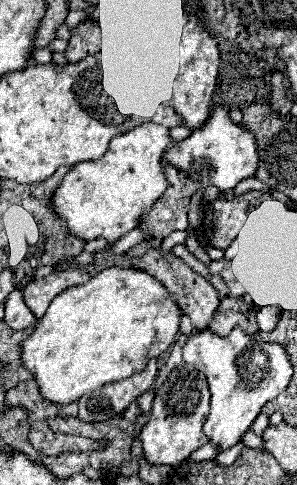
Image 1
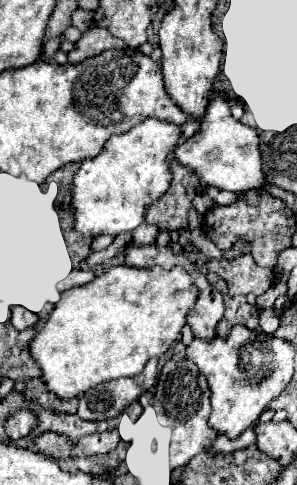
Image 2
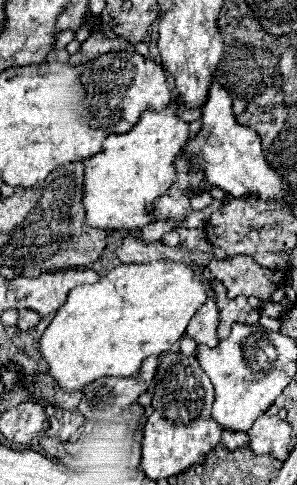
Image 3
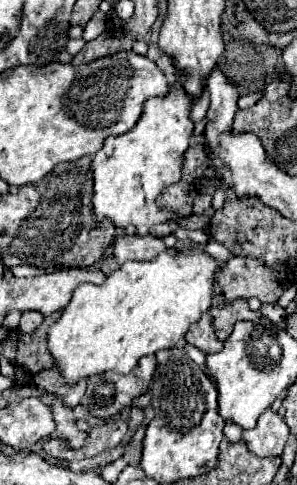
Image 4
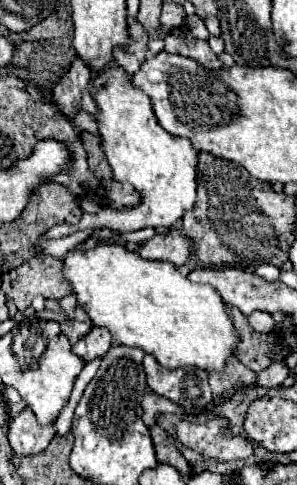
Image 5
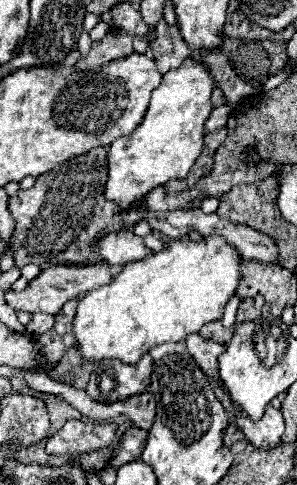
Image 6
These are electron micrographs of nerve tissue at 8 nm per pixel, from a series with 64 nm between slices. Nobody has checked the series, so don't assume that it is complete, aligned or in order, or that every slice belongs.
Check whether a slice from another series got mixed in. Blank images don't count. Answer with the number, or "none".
none

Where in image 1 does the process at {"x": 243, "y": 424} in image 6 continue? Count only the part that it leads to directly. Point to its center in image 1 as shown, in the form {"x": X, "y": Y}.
{"x": 294, "y": 450}

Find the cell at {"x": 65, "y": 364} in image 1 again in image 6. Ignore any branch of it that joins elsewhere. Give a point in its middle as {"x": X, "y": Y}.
{"x": 163, "y": 298}

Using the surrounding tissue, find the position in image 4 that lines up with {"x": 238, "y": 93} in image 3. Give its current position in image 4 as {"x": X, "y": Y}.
{"x": 238, "y": 93}

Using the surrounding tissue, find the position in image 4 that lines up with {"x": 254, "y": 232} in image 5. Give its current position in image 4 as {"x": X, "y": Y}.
{"x": 42, "y": 232}

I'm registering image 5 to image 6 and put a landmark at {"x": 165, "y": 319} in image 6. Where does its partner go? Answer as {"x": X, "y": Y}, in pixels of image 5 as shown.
{"x": 131, "y": 319}

